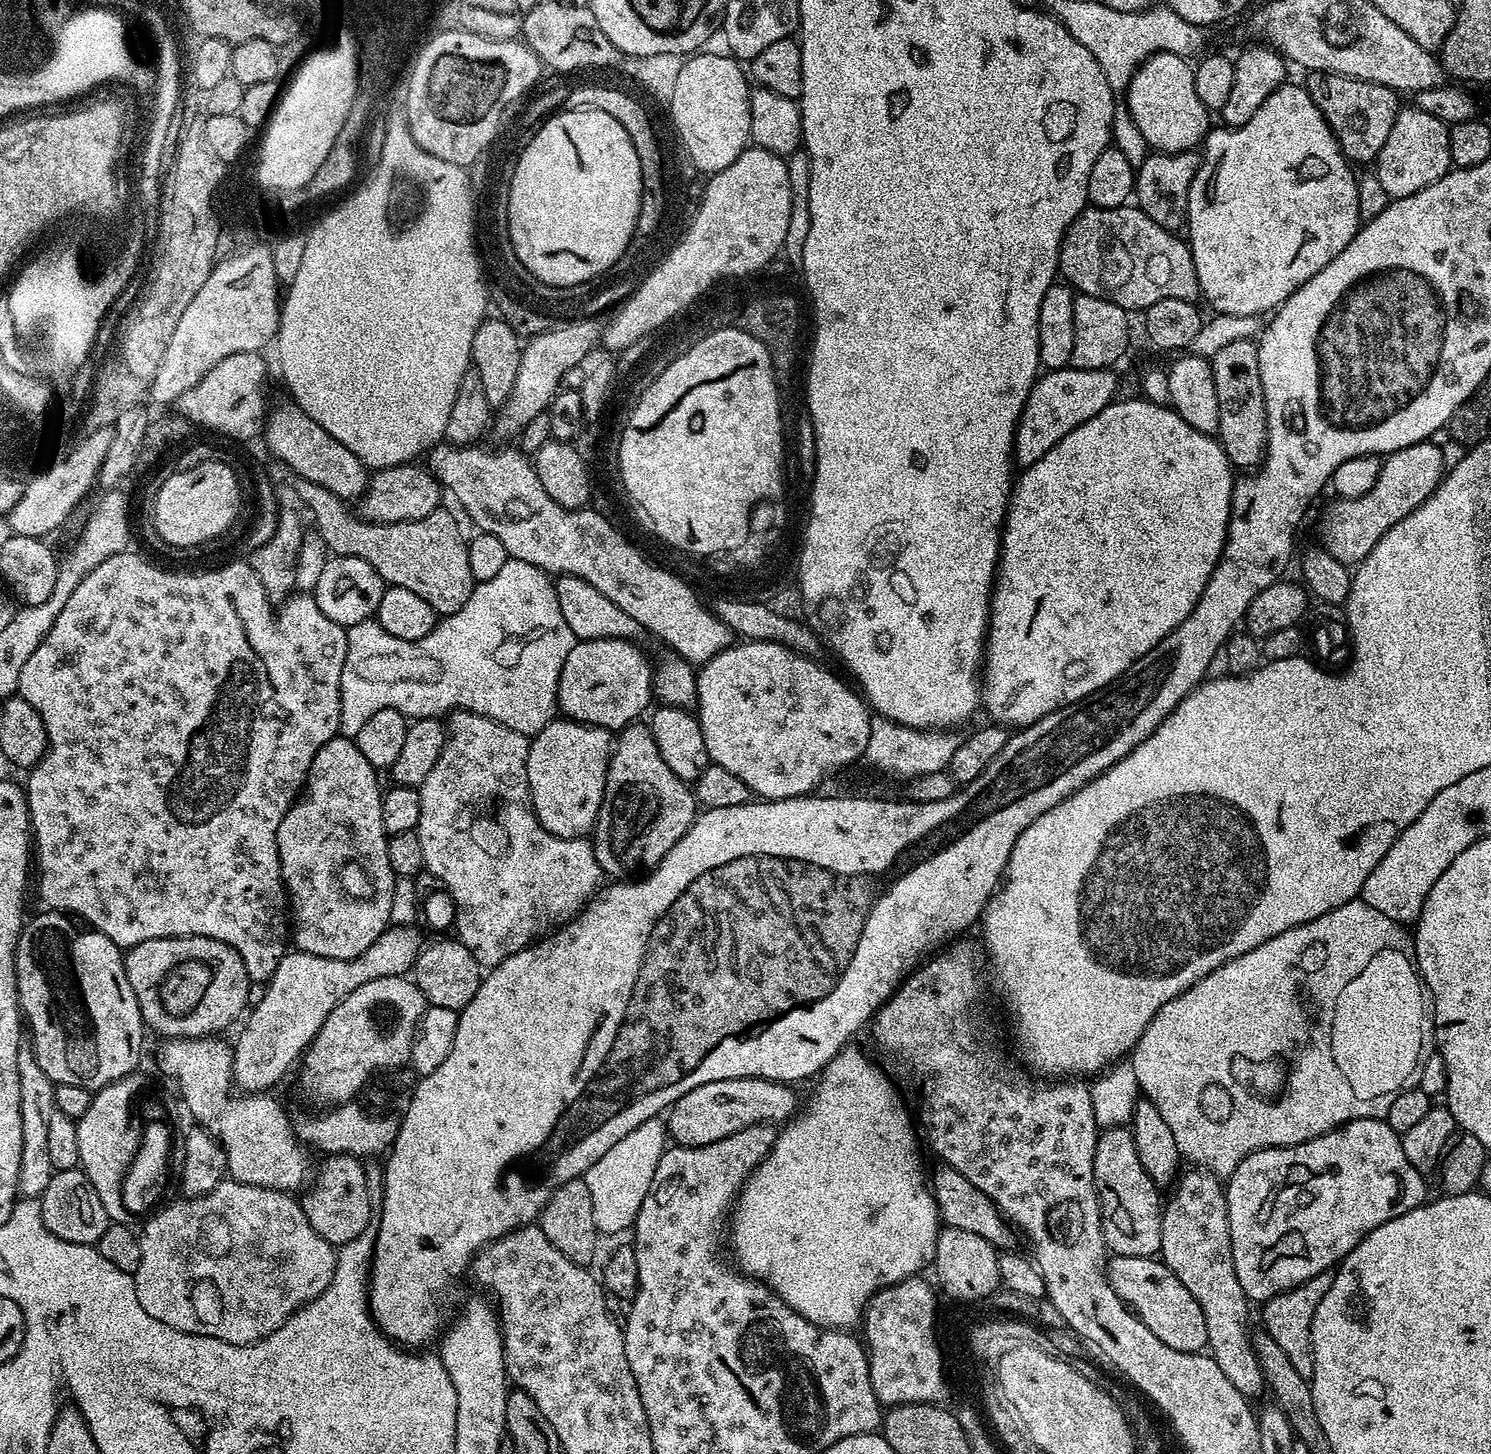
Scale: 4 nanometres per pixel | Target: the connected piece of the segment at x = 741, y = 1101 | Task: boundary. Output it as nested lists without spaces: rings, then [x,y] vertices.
[[[755,1076],[694,1086],[694,1090],[682,1094],[682,1098],[675,1100],[671,1108],[667,1109],[667,1135],[671,1139],[673,1136],[681,1149],[701,1148],[710,1146],[710,1142],[730,1138],[730,1134],[751,1124],[783,1125],[798,1111],[796,1096],[788,1088],[791,1087],[787,1083],[762,1080]]]

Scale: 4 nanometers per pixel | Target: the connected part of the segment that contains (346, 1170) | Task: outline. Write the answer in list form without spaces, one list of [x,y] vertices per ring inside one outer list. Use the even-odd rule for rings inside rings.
[[[328,1154],[325,1157],[320,1169],[317,1172],[315,1169],[312,1189],[310,1184],[303,1193],[305,1196],[302,1196],[302,1203],[310,1226],[314,1226],[314,1230],[318,1230],[318,1234],[322,1234],[326,1242],[339,1246],[366,1230],[368,1223],[374,1219],[374,1209],[368,1200],[368,1174],[365,1165],[360,1165],[363,1163],[355,1156]]]

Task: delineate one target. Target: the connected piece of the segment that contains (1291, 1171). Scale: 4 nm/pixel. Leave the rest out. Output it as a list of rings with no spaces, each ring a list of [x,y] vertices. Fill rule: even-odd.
[[[1387,1119],[1382,1120],[1351,1120],[1349,1124],[1341,1124],[1331,1132],[1322,1134],[1313,1140],[1301,1144],[1286,1144],[1283,1148],[1263,1148],[1252,1152],[1234,1170],[1232,1176],[1227,1177],[1224,1197],[1228,1203],[1228,1225],[1230,1226],[1230,1246],[1234,1258],[1234,1274],[1238,1274],[1238,1286],[1242,1286],[1245,1296],[1252,1302],[1263,1302],[1274,1298],[1279,1292],[1288,1292],[1297,1288],[1302,1282],[1314,1278],[1318,1274],[1335,1269],[1366,1234],[1370,1234],[1382,1222],[1390,1222],[1390,1218],[1398,1218],[1410,1210],[1414,1210],[1422,1203],[1420,1196],[1424,1192],[1422,1173],[1410,1164],[1403,1150],[1401,1133],[1396,1132],[1388,1125]]]

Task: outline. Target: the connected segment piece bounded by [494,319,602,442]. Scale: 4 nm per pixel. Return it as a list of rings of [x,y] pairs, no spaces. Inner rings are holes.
[[[599,319],[579,320],[569,324],[561,324],[544,333],[531,337],[521,347],[518,362],[518,378],[514,378],[514,390],[510,390],[510,398],[499,405],[494,416],[494,432],[497,441],[508,442],[519,437],[520,432],[532,418],[548,412],[557,393],[561,391],[563,376],[568,370],[581,367],[584,359],[592,352],[592,347],[602,340],[602,324]],[[500,412],[500,413],[498,413]]]

